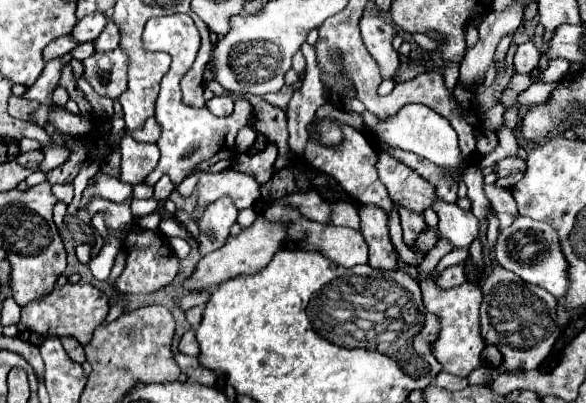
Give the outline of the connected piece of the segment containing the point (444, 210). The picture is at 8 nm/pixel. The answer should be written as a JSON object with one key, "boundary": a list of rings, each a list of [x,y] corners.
{"boundary":[[[436,199],[432,207],[440,217],[438,231],[450,239],[454,247],[468,247],[478,237],[478,219],[472,211],[462,211],[458,205],[448,205],[440,199]]]}

